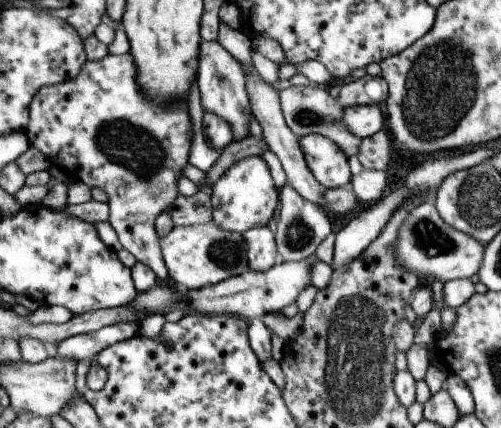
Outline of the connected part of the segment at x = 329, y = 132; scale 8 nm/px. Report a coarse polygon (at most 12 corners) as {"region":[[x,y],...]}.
{"region":[[326,89],[278,91],[286,127],[299,138],[320,134],[349,158],[361,139],[341,120]]}

